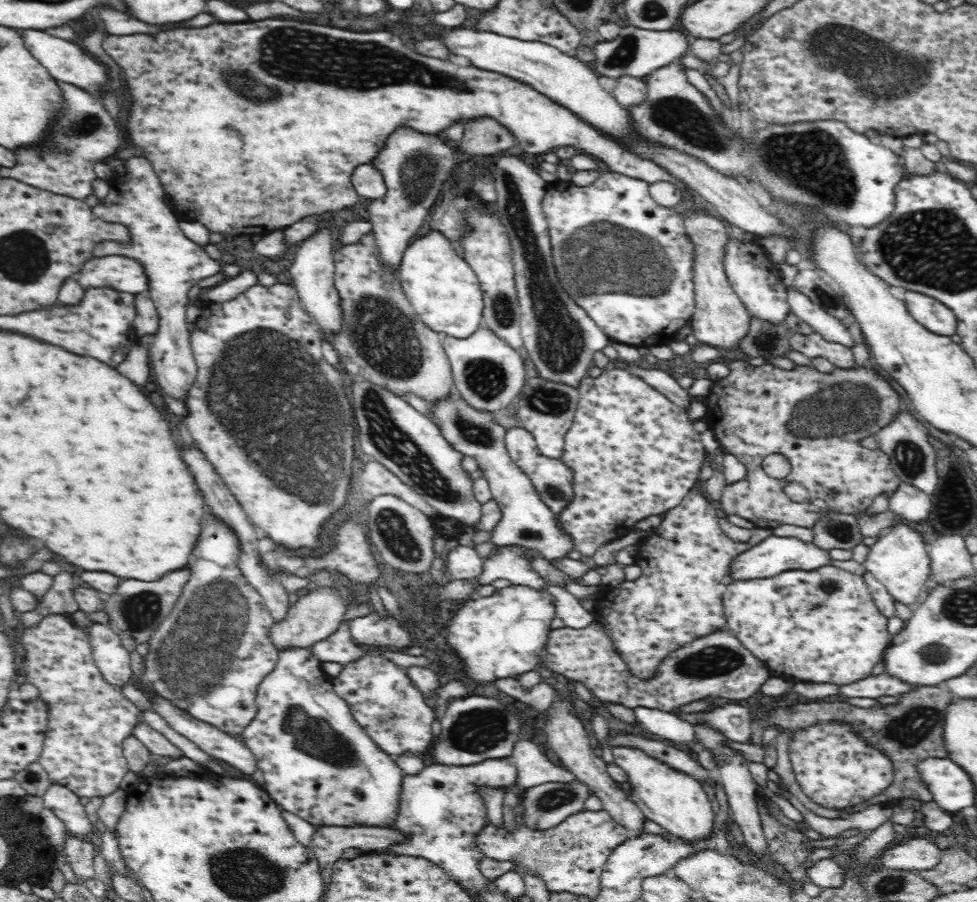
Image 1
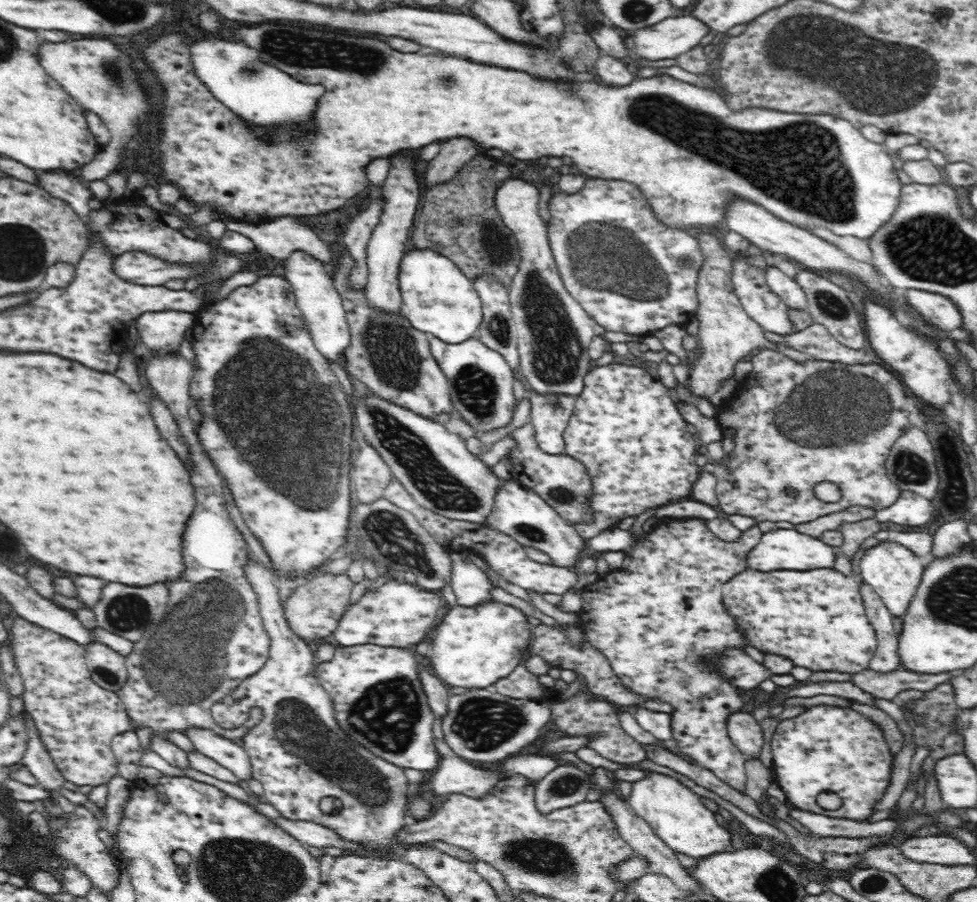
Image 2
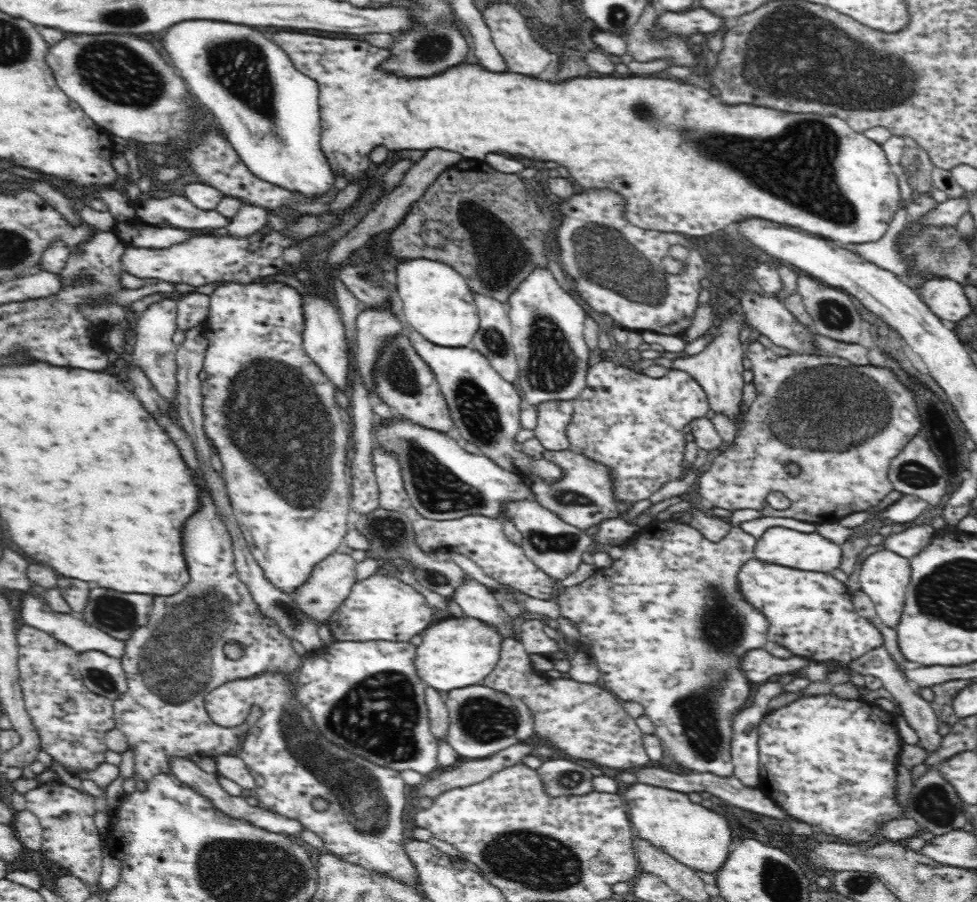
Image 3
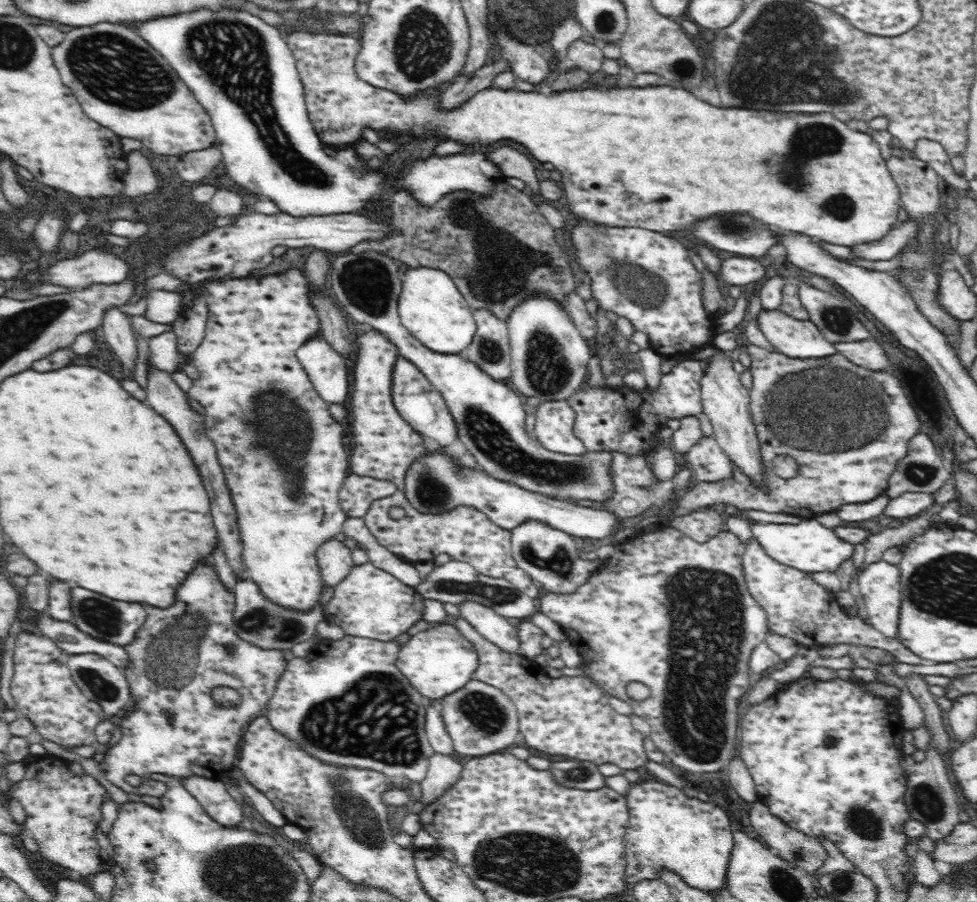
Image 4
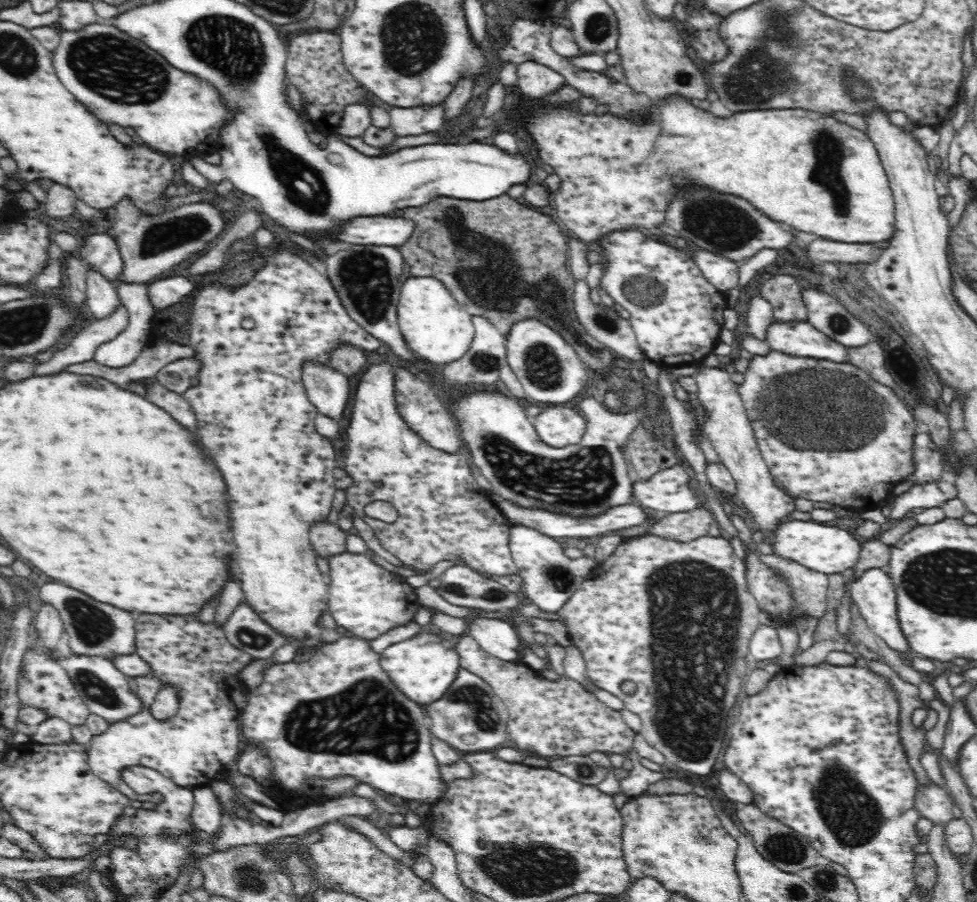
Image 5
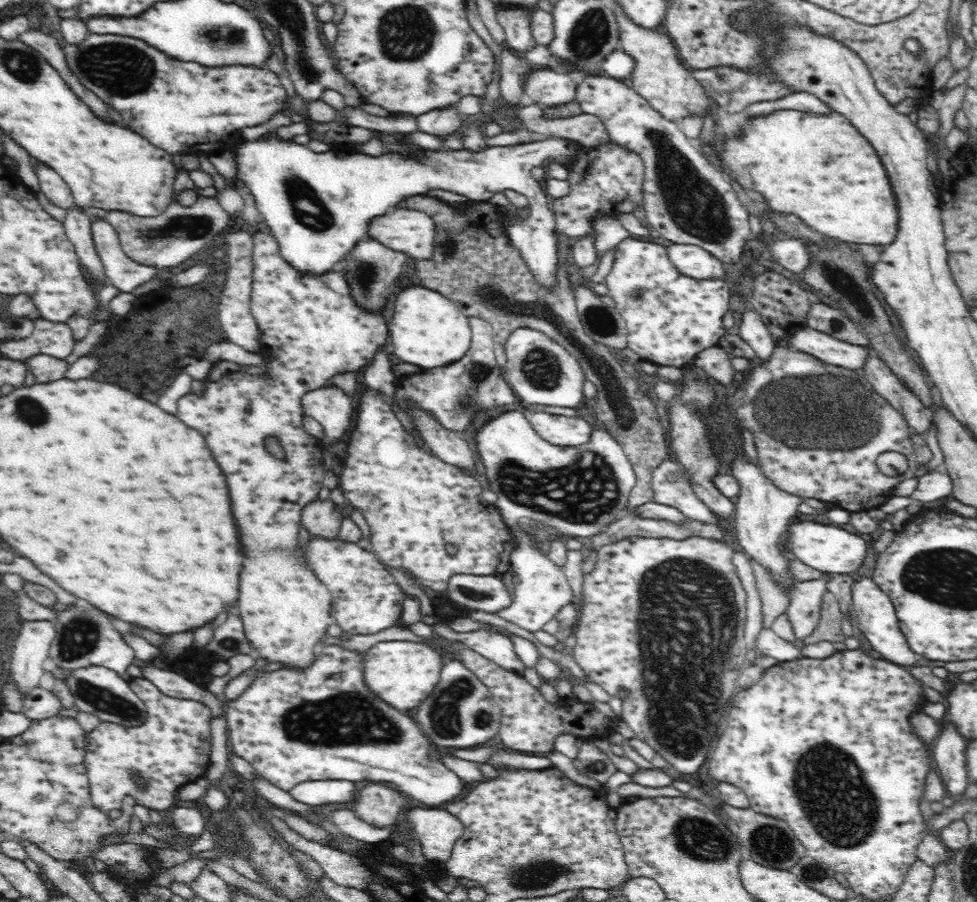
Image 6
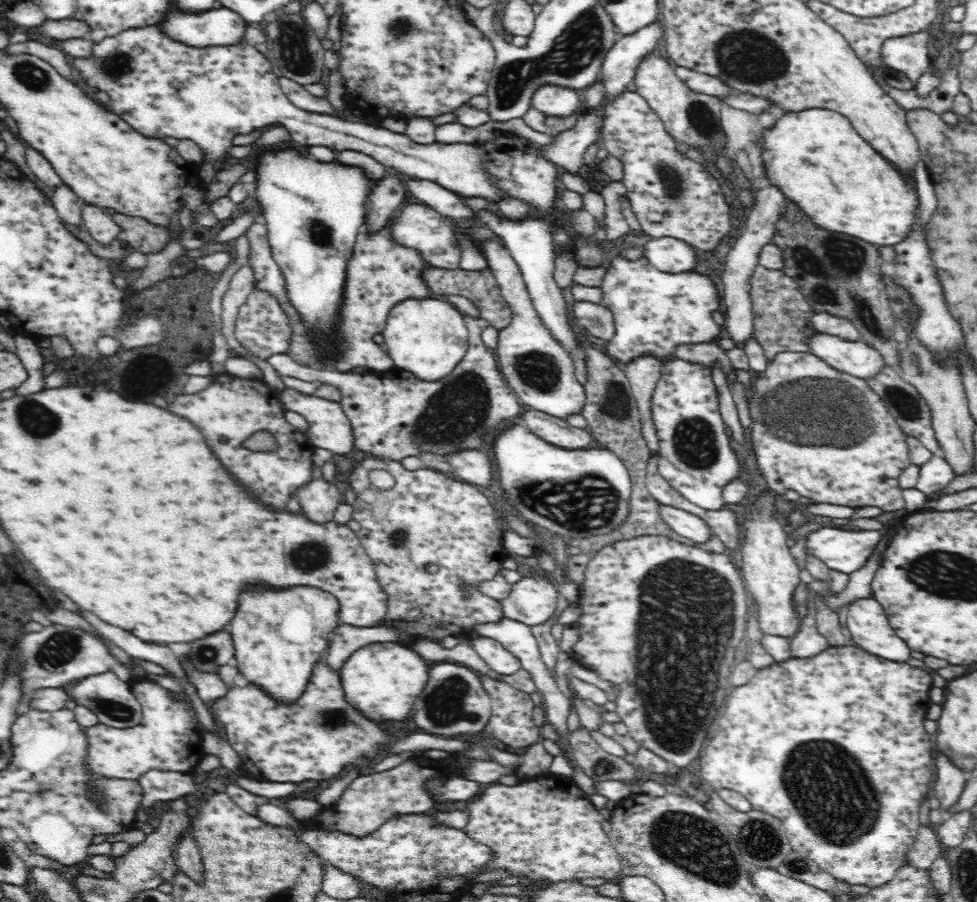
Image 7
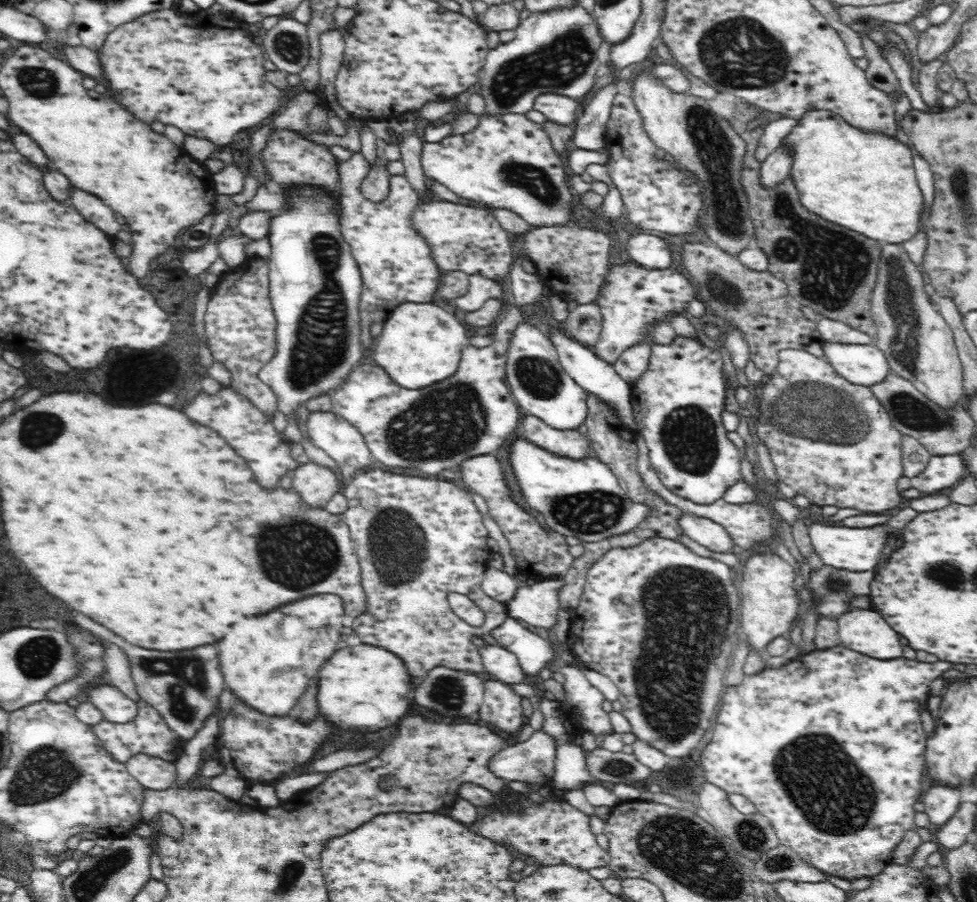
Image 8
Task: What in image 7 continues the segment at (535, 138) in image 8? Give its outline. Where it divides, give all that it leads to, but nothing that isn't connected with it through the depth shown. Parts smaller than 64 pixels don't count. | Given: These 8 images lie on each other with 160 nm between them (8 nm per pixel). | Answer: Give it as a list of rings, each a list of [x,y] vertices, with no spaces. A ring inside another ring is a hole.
[[[145,25],[142,28],[124,29],[116,36],[108,36],[93,43],[92,52],[86,58],[75,58],[73,66],[78,70],[80,78],[110,96],[112,110],[122,114],[132,128],[142,130],[144,136],[156,138],[177,138],[192,140],[203,150],[207,161],[205,185],[214,182],[218,170],[216,161],[232,146],[232,138],[238,134],[248,134],[268,124],[283,124],[291,134],[291,140],[308,146],[327,146],[334,152],[356,151],[373,156],[392,172],[401,172],[414,179],[431,180],[444,188],[463,197],[480,196],[493,202],[502,200],[504,196],[522,199],[542,212],[542,216],[550,216],[554,212],[554,200],[558,198],[556,178],[557,166],[538,153],[539,145],[516,135],[502,135],[493,141],[480,144],[420,144],[414,142],[409,134],[392,132],[381,125],[370,125],[360,121],[347,121],[340,117],[308,112],[290,102],[281,89],[280,78],[272,71],[272,61],[262,55],[254,46],[244,41],[236,45],[212,45],[197,49],[180,41],[173,41],[166,34],[162,25]]]

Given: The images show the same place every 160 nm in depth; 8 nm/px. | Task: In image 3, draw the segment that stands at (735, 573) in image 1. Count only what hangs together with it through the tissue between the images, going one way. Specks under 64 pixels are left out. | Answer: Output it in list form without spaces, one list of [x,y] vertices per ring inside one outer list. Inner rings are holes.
[[[774,526],[768,528],[757,540],[754,558],[767,561],[768,564],[779,564],[803,571],[830,573],[841,565],[842,549],[840,549],[839,544],[822,538],[818,532],[806,533]]]

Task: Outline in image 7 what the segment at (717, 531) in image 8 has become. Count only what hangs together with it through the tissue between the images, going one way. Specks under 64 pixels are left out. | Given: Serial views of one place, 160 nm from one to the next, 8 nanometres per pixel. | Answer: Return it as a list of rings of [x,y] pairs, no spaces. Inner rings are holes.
[[[662,504],[658,506],[658,513],[660,513],[662,520],[664,520],[671,529],[674,529],[680,534],[680,536],[689,538],[698,545],[707,546],[709,544],[713,532],[710,530],[710,527],[704,523],[702,517]]]

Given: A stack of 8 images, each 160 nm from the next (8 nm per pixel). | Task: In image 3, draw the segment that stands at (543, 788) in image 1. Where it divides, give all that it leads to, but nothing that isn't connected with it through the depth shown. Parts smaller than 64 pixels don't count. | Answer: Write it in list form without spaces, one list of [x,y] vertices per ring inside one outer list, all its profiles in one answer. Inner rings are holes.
[[[549,759],[537,771],[550,797],[584,796],[594,790],[589,768],[570,760]]]

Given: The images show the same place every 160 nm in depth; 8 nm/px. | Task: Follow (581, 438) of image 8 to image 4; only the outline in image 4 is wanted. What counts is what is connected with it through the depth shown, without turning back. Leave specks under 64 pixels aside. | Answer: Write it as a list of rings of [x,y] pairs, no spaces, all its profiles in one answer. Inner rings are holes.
[[[565,400],[540,403],[535,410],[534,436],[539,444],[563,455],[580,455],[586,450],[574,435],[576,411]]]

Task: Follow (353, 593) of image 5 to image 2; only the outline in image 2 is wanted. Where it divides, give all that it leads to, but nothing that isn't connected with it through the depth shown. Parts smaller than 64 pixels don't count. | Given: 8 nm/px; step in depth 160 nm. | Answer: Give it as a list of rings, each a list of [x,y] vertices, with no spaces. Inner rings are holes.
[[[398,577],[376,592],[366,591],[362,598],[347,607],[340,617],[340,622],[334,630],[331,640],[339,646],[349,647],[361,644],[377,644],[381,647],[406,648],[423,642],[422,638],[434,627],[436,614],[442,606],[442,600],[436,591],[421,588],[416,590],[410,583]]]

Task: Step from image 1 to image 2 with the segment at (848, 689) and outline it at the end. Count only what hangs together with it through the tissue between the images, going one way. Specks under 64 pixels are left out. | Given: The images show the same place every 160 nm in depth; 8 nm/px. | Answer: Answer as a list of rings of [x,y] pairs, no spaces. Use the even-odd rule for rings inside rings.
[[[870,668],[853,674],[850,682],[871,694],[873,698],[892,701],[896,694],[905,690],[928,692],[939,684],[948,683],[958,672],[942,674],[918,674],[904,668],[892,672],[876,672]]]

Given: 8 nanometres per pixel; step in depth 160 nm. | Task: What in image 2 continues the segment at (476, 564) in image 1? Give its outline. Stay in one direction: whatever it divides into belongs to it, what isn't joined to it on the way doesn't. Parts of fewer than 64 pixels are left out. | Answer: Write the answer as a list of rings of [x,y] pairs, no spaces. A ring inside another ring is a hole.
[[[460,548],[449,552],[452,563],[450,582],[458,605],[478,606],[484,600],[491,600],[493,586],[486,572],[470,559],[472,554]]]

